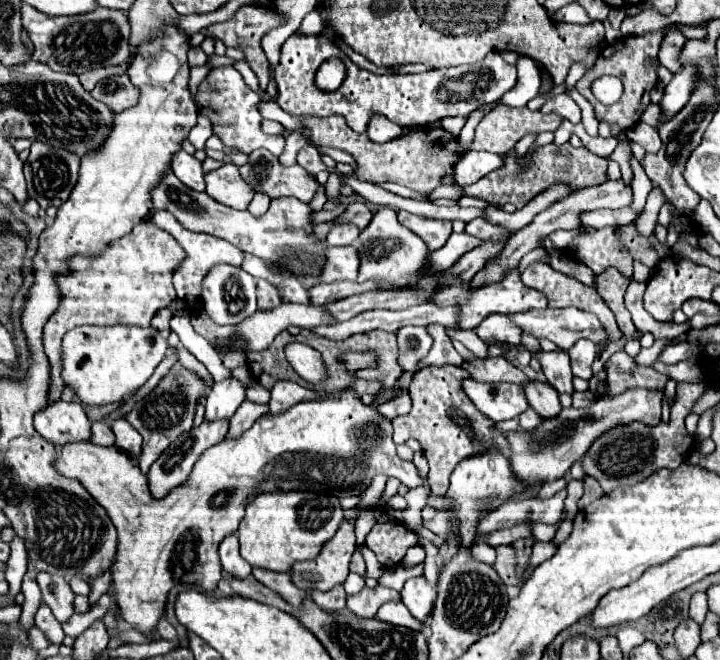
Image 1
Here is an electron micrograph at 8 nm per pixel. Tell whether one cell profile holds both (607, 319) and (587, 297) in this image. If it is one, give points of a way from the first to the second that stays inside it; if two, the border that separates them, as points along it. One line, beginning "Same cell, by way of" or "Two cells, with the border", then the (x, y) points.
Same cell, by way of (597, 307)

